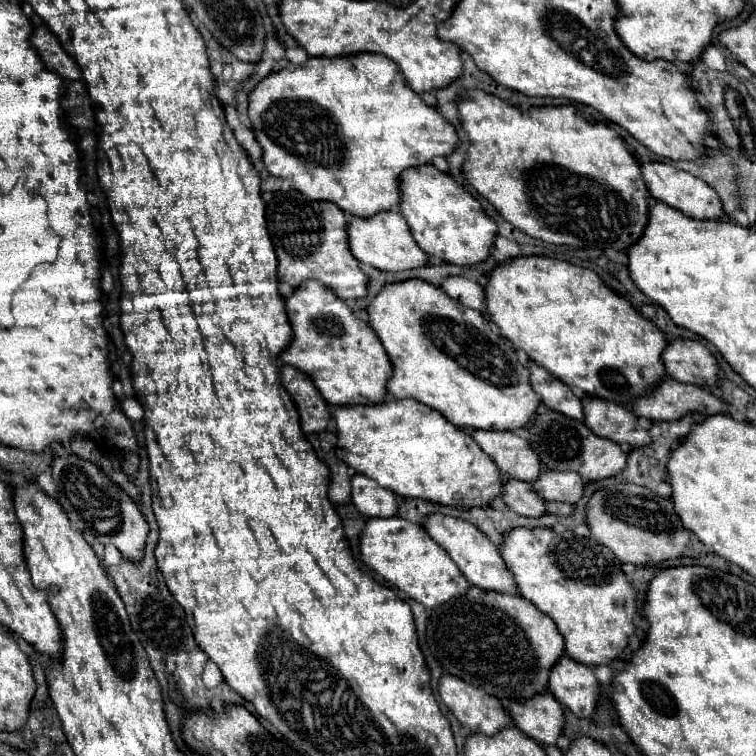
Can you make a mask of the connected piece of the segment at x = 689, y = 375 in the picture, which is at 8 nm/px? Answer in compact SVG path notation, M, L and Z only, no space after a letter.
M674 339L662 351L662 363L666 375L676 381L692 385L718 385L718 365L714 355L700 343L692 339Z

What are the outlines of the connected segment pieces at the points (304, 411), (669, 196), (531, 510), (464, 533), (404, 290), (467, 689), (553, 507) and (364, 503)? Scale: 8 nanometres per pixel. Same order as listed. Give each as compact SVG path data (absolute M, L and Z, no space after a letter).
M282 365L280 381L298 409L302 433L308 435L308 433L324 431L332 417L330 405L322 403L322 395L318 393L318 389L312 387L312 381L290 365Z
M640 163L640 173L654 199L664 201L666 205L680 209L682 213L686 213L690 217L698 217L698 219L724 217L724 209L722 209L722 203L718 201L718 195L702 179L698 179L682 169L676 169L672 165L666 165L666 163Z
M506 479L502 483L500 499L508 505L508 509L516 511L518 515L528 515L528 517L544 515L544 501L534 493L532 485L526 481Z
M442 513L426 515L422 527L438 545L442 545L442 549L446 549L446 553L458 565L460 573L466 577L466 581L470 585L476 585L480 589L500 591L500 593L512 593L512 595L518 593L514 579L510 577L510 573L498 553L498 547L494 543L490 543L478 527L474 527L472 523L468 523L464 519L454 519L450 515L442 515Z
M422 279L386 283L366 311L368 325L378 335L392 363L392 377L386 383L390 397L416 399L440 411L450 423L466 431L508 431L522 427L532 419L536 407L540 405L540 397L528 383L526 367L518 361L512 343L506 341L490 323L484 323L482 313L464 307L460 301L450 299L440 287L434 287Z
M442 675L438 693L454 717L474 733L492 735L510 721L496 697L488 695L484 689L460 681L458 677Z
M546 502L546 511L548 514L560 516L570 516L574 512L574 507L570 504L561 502Z
M366 475L352 477L350 501L364 517L392 517L398 509L396 495Z

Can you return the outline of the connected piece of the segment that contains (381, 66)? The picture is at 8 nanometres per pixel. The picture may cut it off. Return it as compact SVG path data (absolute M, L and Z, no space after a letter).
M352 53L352 55L342 55L342 57L308 57L306 63L302 65L288 65L276 73L270 73L268 77L264 77L248 95L248 117L252 123L252 131L256 135L256 141L262 147L262 161L264 167L280 179L286 179L290 183L294 183L292 187L298 189L306 199L322 199L322 201L330 201L334 205L338 205L346 215L354 215L354 217L370 217L382 209L390 209L392 205L396 205L400 201L398 197L398 177L404 169L408 167L416 167L416 165L426 165L430 163L432 157L438 155L450 155L452 149L458 143L456 131L452 129L452 125L448 121L444 121L444 117L434 109L428 107L404 81L402 75L398 73L396 65L392 61L388 61L384 55L376 55L376 53Z

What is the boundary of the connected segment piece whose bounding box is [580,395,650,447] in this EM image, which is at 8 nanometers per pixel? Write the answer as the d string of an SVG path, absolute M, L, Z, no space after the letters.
M580 397L584 409L584 425L600 437L616 443L628 443L632 447L648 445L650 435L640 427L638 417L622 405L598 397Z

